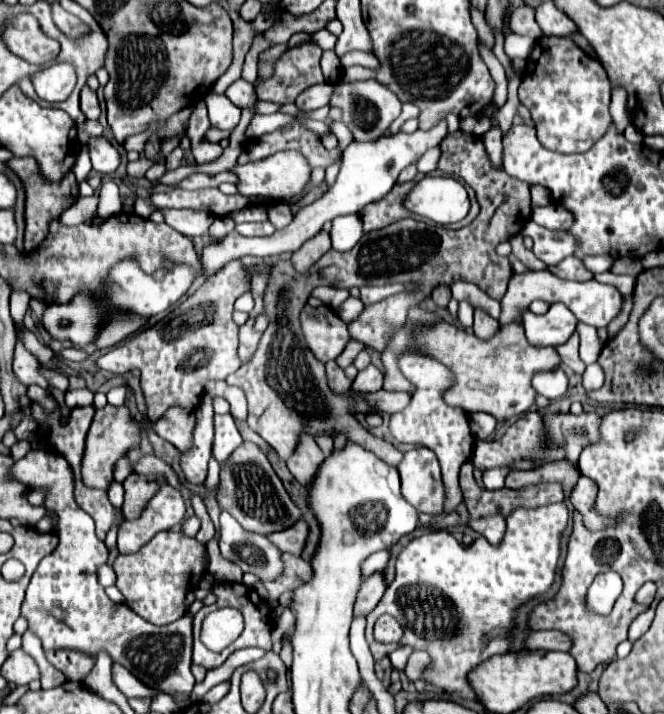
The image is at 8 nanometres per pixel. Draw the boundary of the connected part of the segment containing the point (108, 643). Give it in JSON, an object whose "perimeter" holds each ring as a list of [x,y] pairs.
{"perimeter":[[[30,449],[28,455],[18,459],[10,469],[8,469],[10,479],[24,483],[28,489],[42,489],[46,491],[44,495],[44,507],[48,511],[54,511],[58,515],[58,549],[54,549],[48,557],[42,559],[38,569],[32,575],[32,581],[26,591],[26,599],[22,603],[22,617],[28,621],[28,629],[36,633],[42,641],[42,649],[71,649],[98,657],[98,651],[106,651],[112,659],[112,663],[124,665],[128,671],[132,671],[142,683],[148,687],[158,687],[160,691],[166,693],[178,693],[182,697],[190,697],[192,687],[194,687],[194,675],[190,671],[190,661],[192,661],[192,617],[182,617],[176,619],[174,623],[168,625],[152,625],[138,617],[128,605],[118,605],[108,599],[104,593],[104,587],[98,583],[96,571],[100,565],[108,561],[108,549],[106,545],[96,537],[94,533],[94,521],[90,519],[88,513],[84,513],[76,503],[72,495],[72,471],[62,455],[58,455],[52,449]]]}

